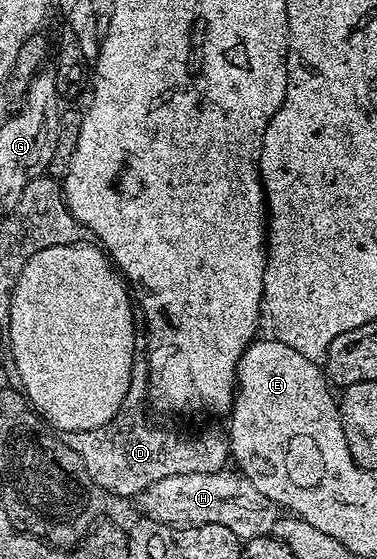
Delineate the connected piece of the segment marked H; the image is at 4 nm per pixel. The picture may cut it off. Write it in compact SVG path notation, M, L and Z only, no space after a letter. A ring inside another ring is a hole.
M225 470L214 474L178 474L174 478L161 478L154 482L152 486L146 486L138 497L138 503L145 517L154 522L158 522L165 528L197 528L198 526L226 526L234 530L241 542L253 540L259 536L270 536L276 529L282 515L281 509L276 507L276 503L262 494L238 470Z

